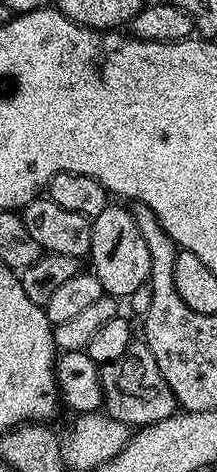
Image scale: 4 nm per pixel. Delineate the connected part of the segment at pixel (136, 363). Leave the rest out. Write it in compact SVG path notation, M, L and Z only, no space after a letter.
M134 342L123 354L123 358L115 358L115 362L100 365L101 398L108 419L118 420L130 426L154 424L163 418L172 416L179 405L171 386L167 386L167 378L155 366L155 354L143 342Z

